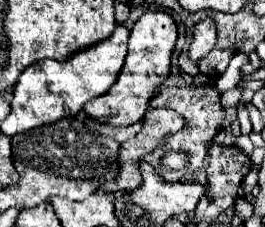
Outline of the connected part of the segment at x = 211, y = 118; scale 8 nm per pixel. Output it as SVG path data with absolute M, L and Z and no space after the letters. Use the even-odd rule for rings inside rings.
M193 85L193 87L165 87L163 91L159 91L159 95L155 95L155 99L151 99L151 107L169 107L169 109L175 109L177 113L181 113L185 119L187 119L187 127L175 135L169 137L169 143L155 149L151 155L143 157L147 163L151 163L155 167L155 171L167 179L167 183L177 183L181 181L183 177L195 173L197 169L201 169L203 165L203 159L207 155L207 149L213 141L213 137L221 131L221 125L223 125L223 119L225 119L225 111L219 103L219 91L213 87L213 85ZM167 151L181 151L181 153L187 153L187 165L179 171L171 171L167 167L161 165L161 157L167 153Z

